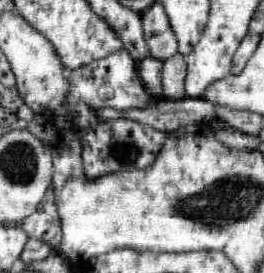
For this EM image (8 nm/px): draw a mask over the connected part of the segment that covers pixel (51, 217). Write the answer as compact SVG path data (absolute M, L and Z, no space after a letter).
M53 183L48 188L43 202L28 219L24 220L21 227L29 238L36 238L57 249L61 241L61 226L52 186Z

